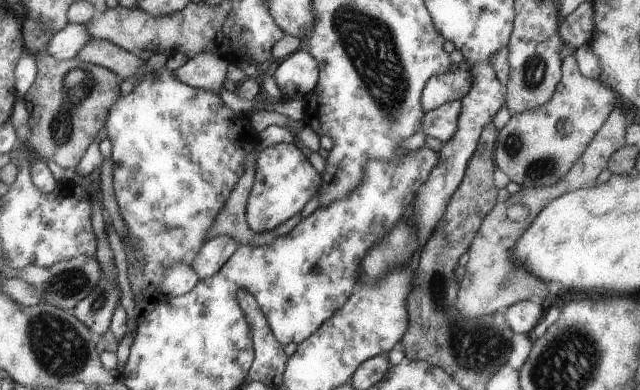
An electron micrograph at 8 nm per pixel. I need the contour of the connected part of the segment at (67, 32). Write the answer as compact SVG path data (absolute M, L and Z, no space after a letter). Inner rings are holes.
M68 23L66 28L62 28L52 36L49 52L59 60L76 58L79 51L91 39L92 37L86 23Z

